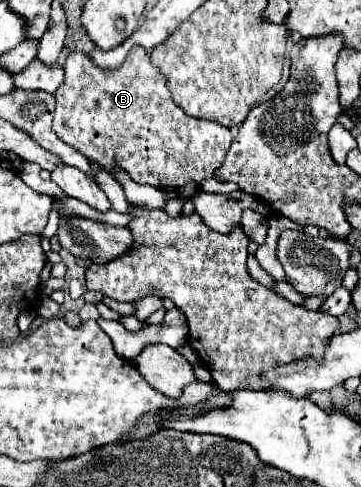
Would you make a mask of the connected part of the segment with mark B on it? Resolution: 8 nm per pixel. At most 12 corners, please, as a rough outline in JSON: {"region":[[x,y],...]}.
{"region":[[145,48],[65,62],[53,132],[139,184],[213,176],[231,130],[187,116]]}

